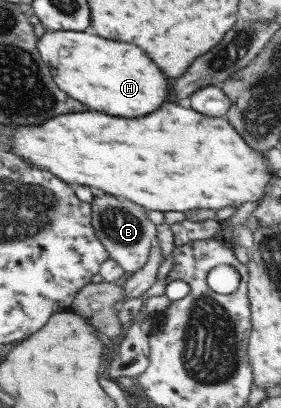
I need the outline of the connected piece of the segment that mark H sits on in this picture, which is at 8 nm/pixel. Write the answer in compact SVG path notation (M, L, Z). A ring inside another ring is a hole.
M46 30L38 40L38 49L43 60L49 65L55 82L71 98L83 102L93 110L107 112L111 116L125 116L125 118L139 118L145 114L155 112L161 104L169 100L169 84L161 68L135 44L115 42L101 38L89 32L69 32L69 30Z

